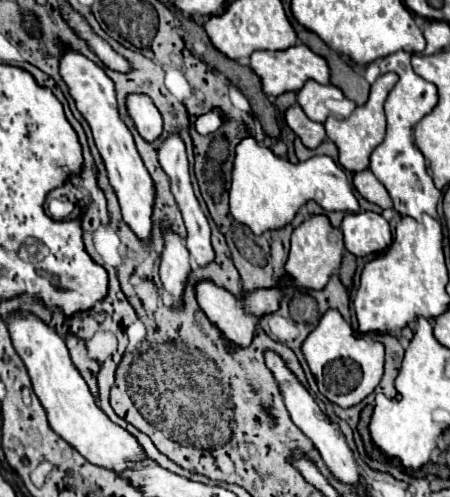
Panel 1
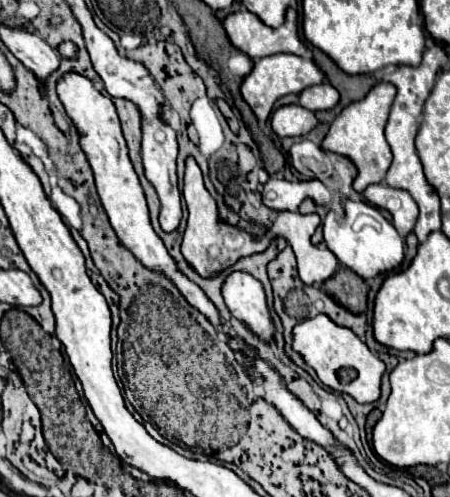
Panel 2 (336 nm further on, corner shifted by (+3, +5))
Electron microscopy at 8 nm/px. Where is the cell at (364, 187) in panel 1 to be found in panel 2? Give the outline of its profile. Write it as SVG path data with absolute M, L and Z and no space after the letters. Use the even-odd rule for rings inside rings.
M379 183L379 185L367 187L363 197L367 199L367 203L371 203L379 209L387 209L393 215L393 225L401 237L407 237L413 231L419 211L417 211L417 203L409 195L409 191L393 189L385 183Z

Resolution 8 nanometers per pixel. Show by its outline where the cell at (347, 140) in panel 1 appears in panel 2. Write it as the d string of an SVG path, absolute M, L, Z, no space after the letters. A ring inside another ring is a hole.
M377 83L367 93L365 99L351 103L349 107L345 107L335 117L327 137L321 143L321 147L325 151L345 155L347 159L353 161L353 165L357 167L357 177L355 177L355 183L353 183L357 193L363 193L369 185L381 183L385 179L385 173L387 173L391 161L393 161L393 155L391 155L391 149L389 149L387 141L385 141L383 129L385 129L385 123L387 123L389 107L391 107L391 103L395 99L395 91L397 89L391 83Z

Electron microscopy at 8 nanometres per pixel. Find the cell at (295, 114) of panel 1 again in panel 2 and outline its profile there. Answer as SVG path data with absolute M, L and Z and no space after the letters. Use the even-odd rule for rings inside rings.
M285 105L285 107L279 107L271 115L271 127L277 137L307 135L317 123L319 121L317 121L315 113L301 105Z

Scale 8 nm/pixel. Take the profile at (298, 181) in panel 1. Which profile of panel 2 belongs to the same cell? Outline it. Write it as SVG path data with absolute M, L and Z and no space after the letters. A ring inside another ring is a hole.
M271 177L263 187L263 203L275 211L297 211L305 197L311 197L317 205L327 205L331 193L321 181L315 179L291 183Z

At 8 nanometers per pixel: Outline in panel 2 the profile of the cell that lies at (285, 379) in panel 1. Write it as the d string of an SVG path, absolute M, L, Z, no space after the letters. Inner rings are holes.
M233 271L221 287L227 309L233 317L243 321L259 339L271 341L273 321L265 303L265 291L259 279L247 271Z

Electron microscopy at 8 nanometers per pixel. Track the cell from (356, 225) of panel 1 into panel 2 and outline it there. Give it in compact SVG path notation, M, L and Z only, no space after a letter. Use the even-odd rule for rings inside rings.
M341 199L345 217L339 221L335 211L329 211L323 221L323 241L333 251L333 255L361 279L373 279L385 271L393 271L403 263L403 237L395 227L381 215L381 211L369 203L355 203L351 199Z

